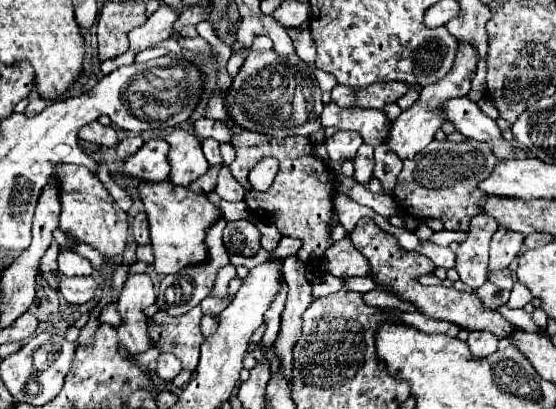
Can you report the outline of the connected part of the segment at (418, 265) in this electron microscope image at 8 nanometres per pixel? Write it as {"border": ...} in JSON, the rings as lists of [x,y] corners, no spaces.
{"border":[[[362,218],[346,238],[350,238],[354,248],[360,254],[364,254],[364,258],[370,262],[370,278],[378,284],[378,288],[386,290],[388,294],[392,294],[404,302],[414,304],[418,308],[418,312],[422,312],[426,318],[448,320],[466,330],[488,330],[488,332],[496,334],[498,338],[504,338],[508,332],[512,332],[514,326],[508,320],[504,320],[496,310],[484,308],[484,304],[476,298],[474,292],[466,294],[466,292],[460,292],[454,288],[444,288],[442,284],[422,286],[418,282],[418,276],[422,276],[424,272],[434,272],[432,260],[422,254],[416,254],[416,252],[402,254],[398,240],[392,234],[384,232],[373,219]]]}

